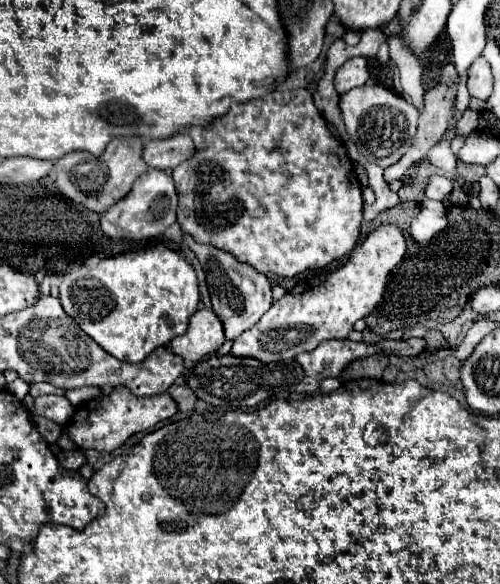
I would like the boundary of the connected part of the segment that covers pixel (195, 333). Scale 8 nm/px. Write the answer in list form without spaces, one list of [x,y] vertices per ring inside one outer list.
[[[200,309],[190,317],[184,335],[170,341],[170,351],[180,355],[186,363],[202,361],[214,355],[224,343],[224,327],[212,309]]]

